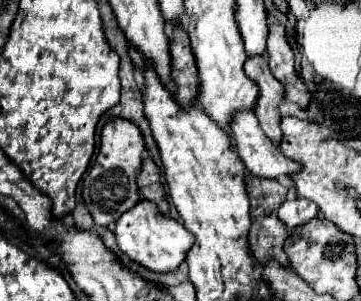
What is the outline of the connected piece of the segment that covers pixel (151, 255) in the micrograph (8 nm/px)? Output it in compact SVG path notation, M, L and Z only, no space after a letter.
M139 201L131 211L123 213L115 225L115 237L119 249L135 263L143 265L155 273L175 271L187 257L189 247L193 247L193 233L189 233L175 219L161 215L157 205L151 201Z

